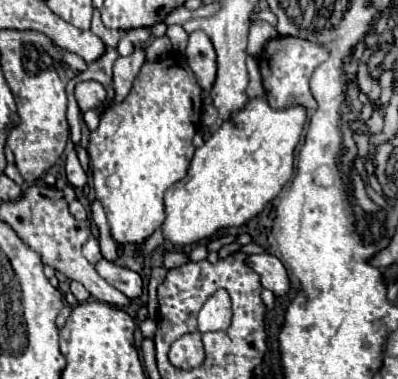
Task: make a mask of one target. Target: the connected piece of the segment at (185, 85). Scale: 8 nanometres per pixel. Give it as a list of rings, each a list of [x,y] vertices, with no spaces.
[[[170,55],[164,61],[144,63],[126,99],[120,105],[104,111],[100,125],[90,133],[90,161],[96,199],[102,203],[112,237],[118,243],[142,243],[164,223],[164,191],[180,181],[188,169],[188,161],[194,155],[192,137],[201,127],[202,89],[196,83],[194,73],[188,71],[182,55]]]

